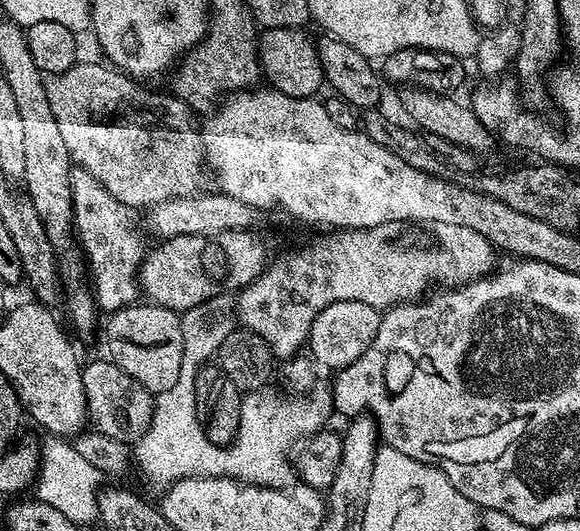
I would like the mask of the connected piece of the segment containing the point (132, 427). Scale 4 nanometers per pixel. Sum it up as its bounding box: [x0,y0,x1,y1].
[82,362,155,443]

